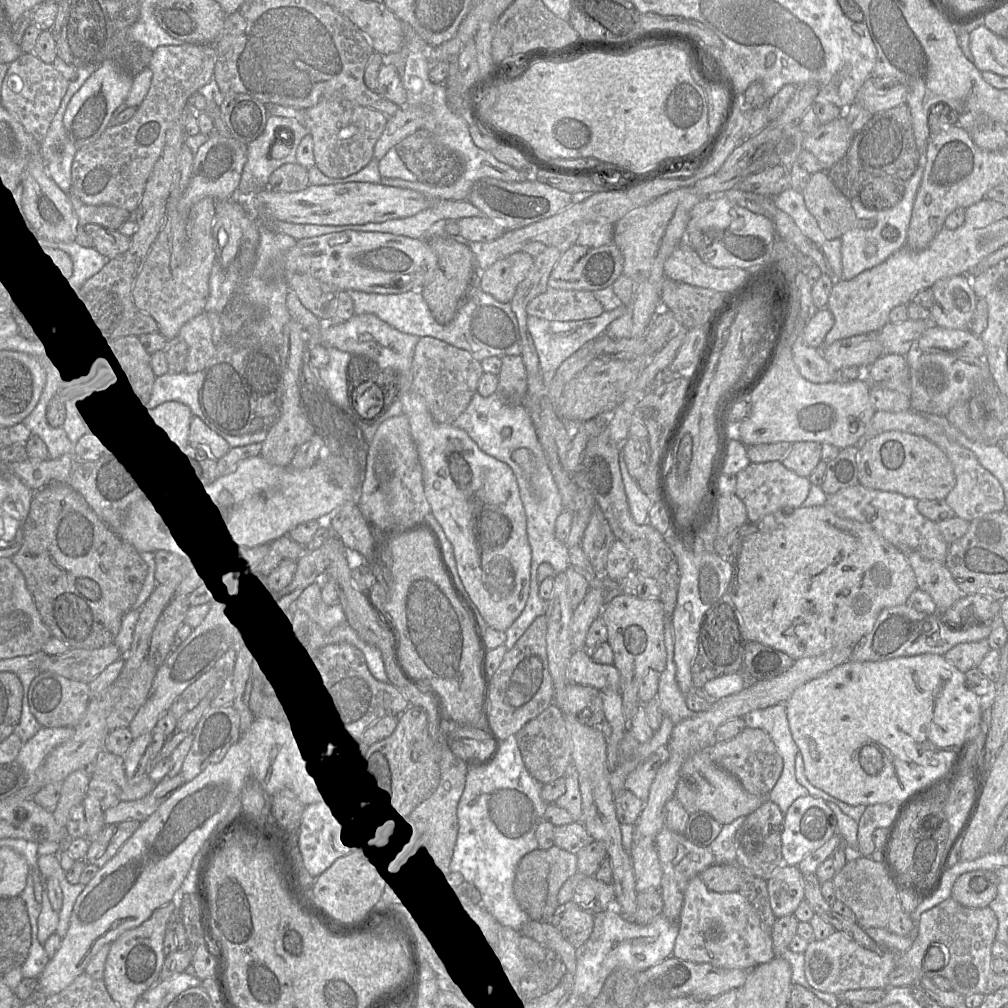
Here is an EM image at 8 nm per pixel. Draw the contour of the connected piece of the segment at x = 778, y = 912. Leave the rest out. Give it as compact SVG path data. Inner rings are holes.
M798 866L779 867L767 880L767 889L776 918L794 914L805 899L803 875Z

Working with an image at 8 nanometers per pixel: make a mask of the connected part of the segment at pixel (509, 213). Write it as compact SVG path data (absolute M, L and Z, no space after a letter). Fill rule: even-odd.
M482 178L472 186L468 201L480 209L485 216L501 223L506 230L515 230L566 209L573 203L573 196L535 179L505 182L494 178Z

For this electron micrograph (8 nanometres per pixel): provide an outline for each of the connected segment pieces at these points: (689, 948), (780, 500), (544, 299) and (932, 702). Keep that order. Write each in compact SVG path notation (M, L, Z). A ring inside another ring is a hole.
M696 875L688 883L678 922L673 957L695 963L709 963L718 968L752 970L772 961L776 956L772 937L762 927L751 903L737 892L718 893L709 890L701 877Z
M780 461L764 463L749 463L747 467L740 470L736 475L735 494L744 503L748 522L758 522L768 514L781 511L784 507L796 509L803 505L806 500L811 482L808 478L798 476L787 469Z
M547 289L526 306L527 316L548 321L580 321L596 318L604 312L593 292Z
M924 653L914 656L901 656L896 658L891 658L888 660L881 660L881 661L864 661L864 662L854 662L851 660L848 660L835 668L831 669L830 671L826 672L822 676L815 678L813 680L810 680L809 682L799 686L789 697L789 699L785 702L786 706L786 712L787 712L787 719L789 723L789 728L793 737L794 742L798 746L799 752L801 753L804 761L804 768L805 768L805 775L808 779L808 781L815 787L823 790L827 794L841 800L844 803L847 803L849 805L872 805L877 803L884 803L888 802L890 800L897 800L899 801L898 808L906 804L908 801L924 795L924 792L926 788L933 785L935 782L944 780L946 782L951 783L953 779L956 777L958 765L960 762L961 757L969 750L971 746L974 745L974 748L979 750L979 747L981 745L982 739L979 738L979 735L981 734L983 730L982 723L982 717L983 717L983 711L985 708L985 702L986 700L982 700L978 695L976 695L973 691L971 691L966 686L966 677L963 672L961 672L955 665L950 663L948 660L944 658L944 656L939 654L933 654L933 653Z

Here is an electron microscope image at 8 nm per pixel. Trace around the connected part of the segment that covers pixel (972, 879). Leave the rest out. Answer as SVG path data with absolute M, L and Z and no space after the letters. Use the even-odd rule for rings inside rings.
M974 870L960 875L953 884L951 897L967 908L985 908L997 895L998 878L988 870Z

